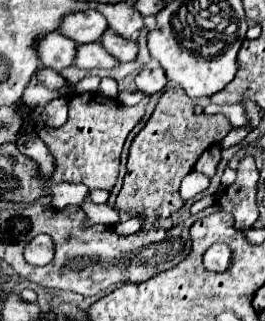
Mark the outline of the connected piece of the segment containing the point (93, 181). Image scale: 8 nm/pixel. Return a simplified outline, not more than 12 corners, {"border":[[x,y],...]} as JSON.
{"border":[[74,95],[68,121],[42,129],[50,179],[112,189],[148,99],[126,107]]}

